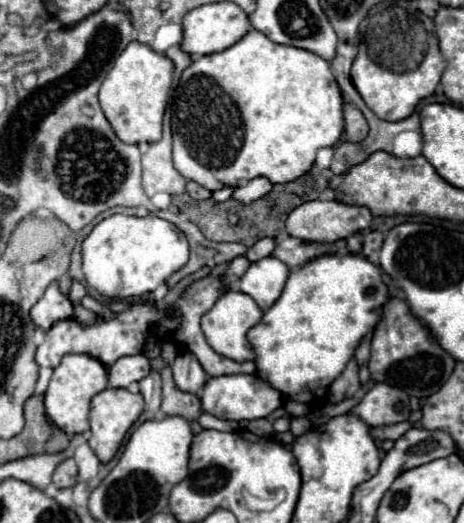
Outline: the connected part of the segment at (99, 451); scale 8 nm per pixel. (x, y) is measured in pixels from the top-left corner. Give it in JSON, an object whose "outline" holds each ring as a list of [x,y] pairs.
{"outline":[[[104,389],[102,393],[92,397],[90,403],[90,425],[92,425],[92,437],[88,439],[92,451],[102,463],[108,463],[114,459],[116,451],[120,449],[126,431],[132,427],[132,423],[140,417],[144,407],[144,401],[140,395],[130,393],[128,389]]]}

